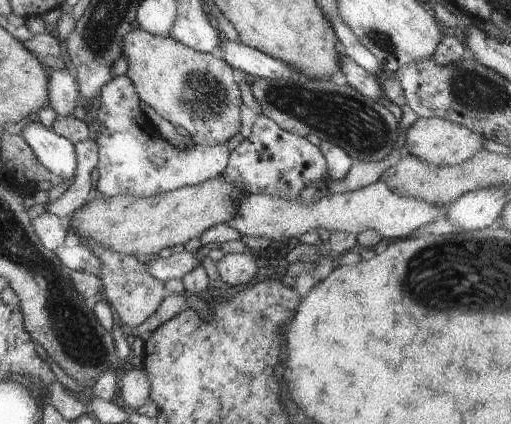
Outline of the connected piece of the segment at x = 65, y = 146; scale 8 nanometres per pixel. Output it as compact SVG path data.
M27 121L19 134L33 149L39 162L52 172L54 180L74 176L77 168L76 148L68 138L58 135L41 121Z

